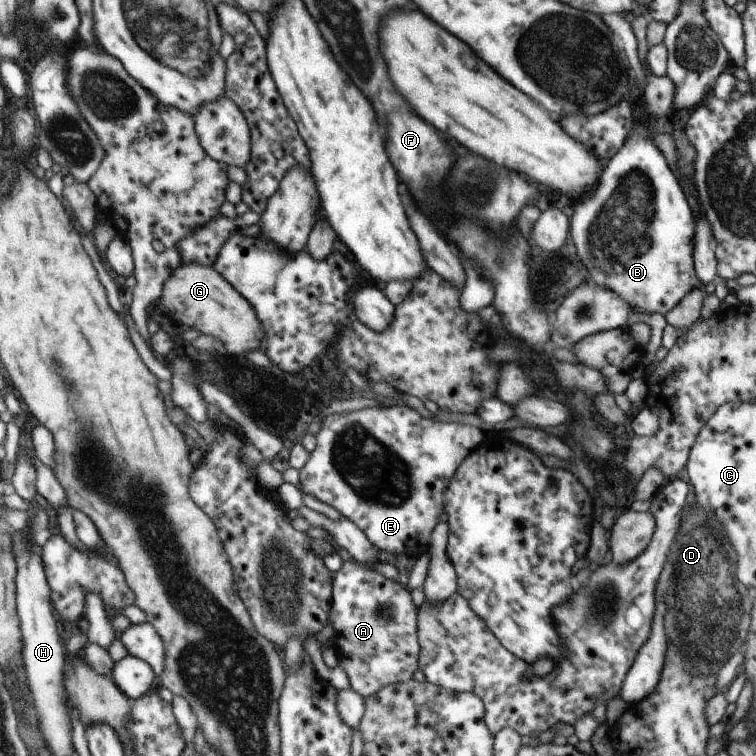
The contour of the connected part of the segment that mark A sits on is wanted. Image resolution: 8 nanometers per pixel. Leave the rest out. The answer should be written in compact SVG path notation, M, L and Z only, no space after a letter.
M350 561L343 562L333 577L333 596L329 604L329 623L334 631L332 646L335 649L339 668L347 674L349 686L357 694L369 697L381 690L383 686L407 682L417 670L419 643L416 633L417 606L412 603L405 585L370 572L361 565Z

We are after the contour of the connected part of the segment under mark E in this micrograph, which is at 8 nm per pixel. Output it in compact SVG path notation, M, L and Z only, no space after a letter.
M392 403L358 412L328 415L314 438L317 441L315 449L308 454L308 460L298 471L300 488L353 522L373 547L397 558L399 554L405 554L409 542L413 548L417 548L430 538L431 530L437 524L437 514L441 514L447 486L458 466L470 456L471 450L481 445L483 434L479 432L477 438L475 426L431 421L431 418L423 418L423 414L411 409L411 406Z

